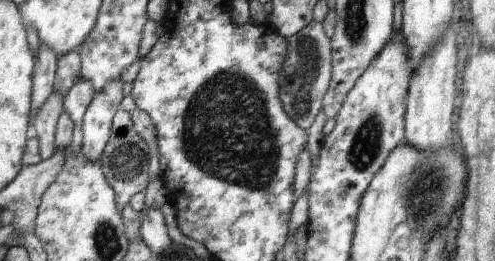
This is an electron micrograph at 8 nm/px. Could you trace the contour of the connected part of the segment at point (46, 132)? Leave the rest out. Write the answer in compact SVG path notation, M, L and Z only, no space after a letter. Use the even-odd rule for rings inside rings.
M50 93L42 109L31 122L38 136L38 147L41 161L48 160L54 153L54 141L57 121L62 113L63 99L58 93Z

